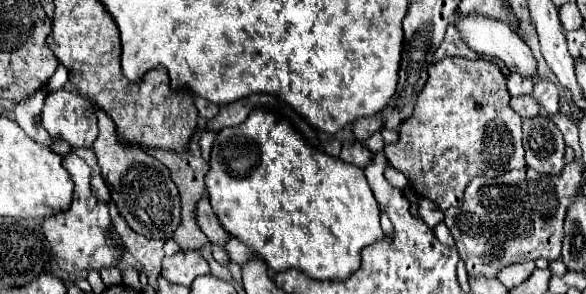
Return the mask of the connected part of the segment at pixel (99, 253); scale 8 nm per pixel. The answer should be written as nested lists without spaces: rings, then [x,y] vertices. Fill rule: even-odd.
[[[74,153],[62,157],[62,165],[66,167],[72,181],[74,181],[74,199],[66,213],[52,215],[50,219],[42,221],[44,235],[48,237],[52,245],[52,257],[64,269],[66,273],[76,273],[84,269],[102,269],[108,265],[116,265],[122,251],[112,245],[112,241],[106,237],[106,231],[110,229],[112,221],[108,215],[108,205],[98,201],[90,191],[90,167]]]

